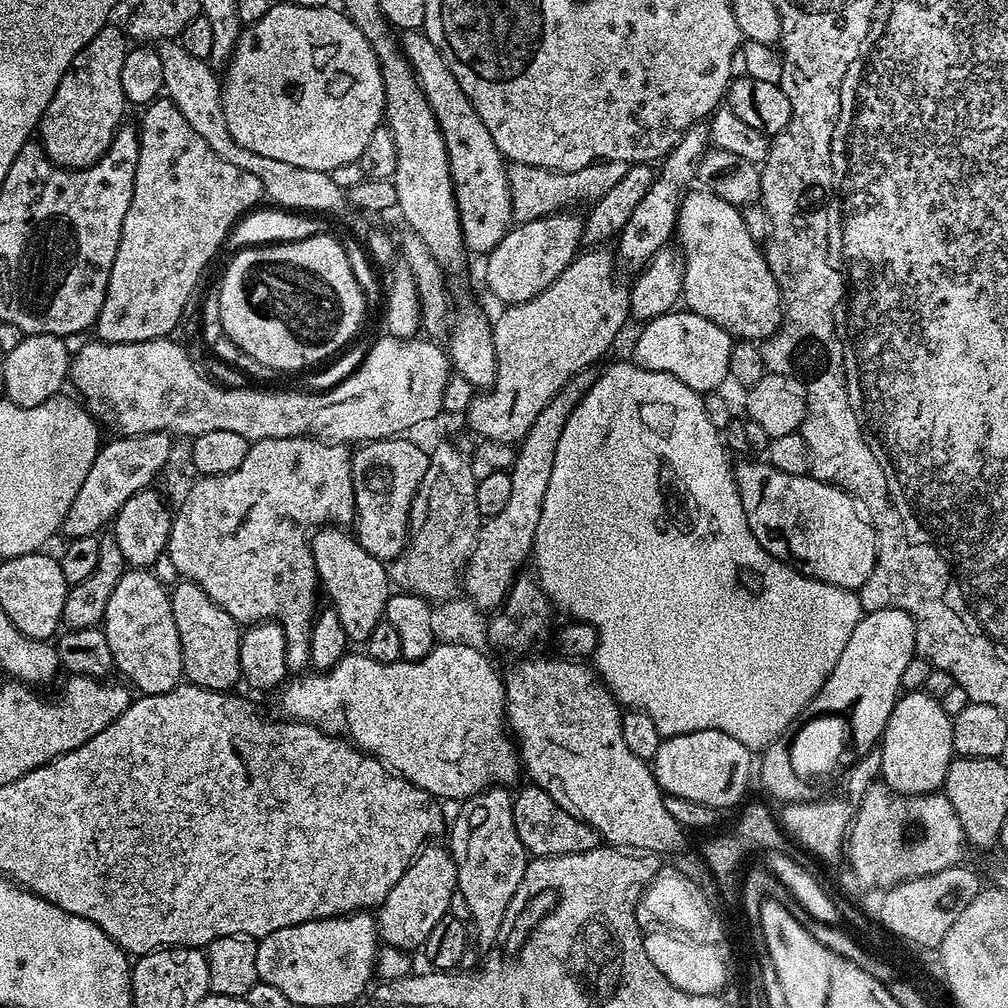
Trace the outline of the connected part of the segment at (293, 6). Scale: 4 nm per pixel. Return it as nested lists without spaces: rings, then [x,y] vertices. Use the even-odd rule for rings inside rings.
[[[295,2],[288,4],[273,3],[254,23],[247,25],[236,39],[236,48],[232,51],[230,61],[223,69],[222,87],[220,97],[224,107],[226,130],[230,130],[230,136],[238,146],[244,146],[254,154],[262,154],[266,158],[278,158],[278,162],[290,162],[290,166],[302,166],[302,170],[318,170],[330,173],[338,166],[359,161],[362,150],[366,150],[366,142],[370,142],[370,134],[374,134],[376,128],[381,127],[384,115],[384,83],[380,73],[380,64],[376,61],[376,55],[368,40],[362,34],[358,26],[339,7],[311,8],[310,6],[298,6]]]

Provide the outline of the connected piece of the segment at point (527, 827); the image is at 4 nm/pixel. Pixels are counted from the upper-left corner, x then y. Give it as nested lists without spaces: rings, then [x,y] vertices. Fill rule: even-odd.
[[[535,786],[527,787],[515,793],[512,813],[514,830],[518,830],[518,838],[522,838],[522,846],[529,857],[582,855],[601,847],[600,836],[575,812],[563,808],[549,792]]]

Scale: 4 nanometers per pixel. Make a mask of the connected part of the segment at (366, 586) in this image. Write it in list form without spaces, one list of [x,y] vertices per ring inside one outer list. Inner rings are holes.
[[[340,526],[315,529],[310,536],[310,547],[319,583],[332,599],[331,607],[338,614],[338,622],[342,622],[342,630],[346,630],[349,641],[366,642],[370,638],[370,630],[384,619],[390,595],[385,561],[368,554],[355,535]]]

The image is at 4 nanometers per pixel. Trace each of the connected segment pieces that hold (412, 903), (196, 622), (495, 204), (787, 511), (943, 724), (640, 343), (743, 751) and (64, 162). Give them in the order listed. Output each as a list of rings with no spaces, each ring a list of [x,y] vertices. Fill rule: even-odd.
[[[421,847],[406,874],[398,878],[394,890],[386,894],[383,904],[375,913],[378,936],[385,945],[403,950],[419,949],[426,942],[430,930],[438,926],[443,916],[449,915],[452,896],[454,900],[458,892],[456,864],[447,847],[432,847]]]
[[[181,579],[179,583],[180,585],[176,589],[174,587],[171,589],[170,595],[174,626],[178,626],[178,642],[182,650],[183,675],[186,677],[187,683],[196,684],[200,688],[211,692],[231,693],[235,689],[232,687],[236,683],[239,685],[242,680],[240,674],[241,625],[237,624],[234,618],[230,618],[230,614],[226,614],[226,610],[222,610],[222,606],[218,606],[214,602],[214,598],[210,598],[210,594],[206,594],[206,590],[202,590],[202,586],[185,579]]]
[[[417,30],[403,33],[402,47],[404,57],[412,64],[418,86],[422,86],[434,110],[436,121],[442,130],[442,138],[446,142],[464,247],[469,253],[493,252],[504,241],[504,235],[514,224],[512,188],[508,185],[509,169],[506,167],[506,161],[498,146],[494,146],[490,130],[486,130],[482,118],[478,118],[474,106],[458,86],[450,66],[446,66],[434,42],[430,42],[430,38],[424,35],[423,31]]]
[[[756,460],[737,463],[734,475],[746,522],[750,522],[762,550],[791,562],[802,574],[839,588],[858,590],[868,581],[876,565],[876,532],[844,489],[825,484],[811,474],[782,474],[771,464]]]
[[[927,691],[904,692],[899,697],[884,727],[878,745],[880,759],[878,767],[883,783],[893,793],[902,796],[927,796],[943,789],[946,770],[951,766],[952,717],[942,710],[939,699],[927,696]]]
[[[673,310],[649,320],[639,330],[641,330],[640,337],[637,338],[632,352],[636,355],[633,356],[635,363],[646,370],[670,374],[674,380],[680,380],[701,394],[717,391],[721,387],[720,383],[729,379],[730,354],[732,353],[734,338],[729,332],[722,330],[722,326],[687,310]]]
[[[698,730],[661,739],[658,754],[650,767],[661,792],[690,798],[690,802],[698,802],[702,806],[727,810],[745,799],[748,779],[754,776],[754,752],[722,730]]]
[[[105,24],[90,42],[86,42],[74,62],[70,62],[66,74],[62,74],[54,98],[50,98],[46,110],[40,115],[38,143],[44,155],[59,167],[69,170],[88,168],[106,152],[112,135],[121,127],[123,120],[120,119],[126,109],[122,94],[122,62],[126,62],[130,40],[125,29],[115,28],[114,24]]]

